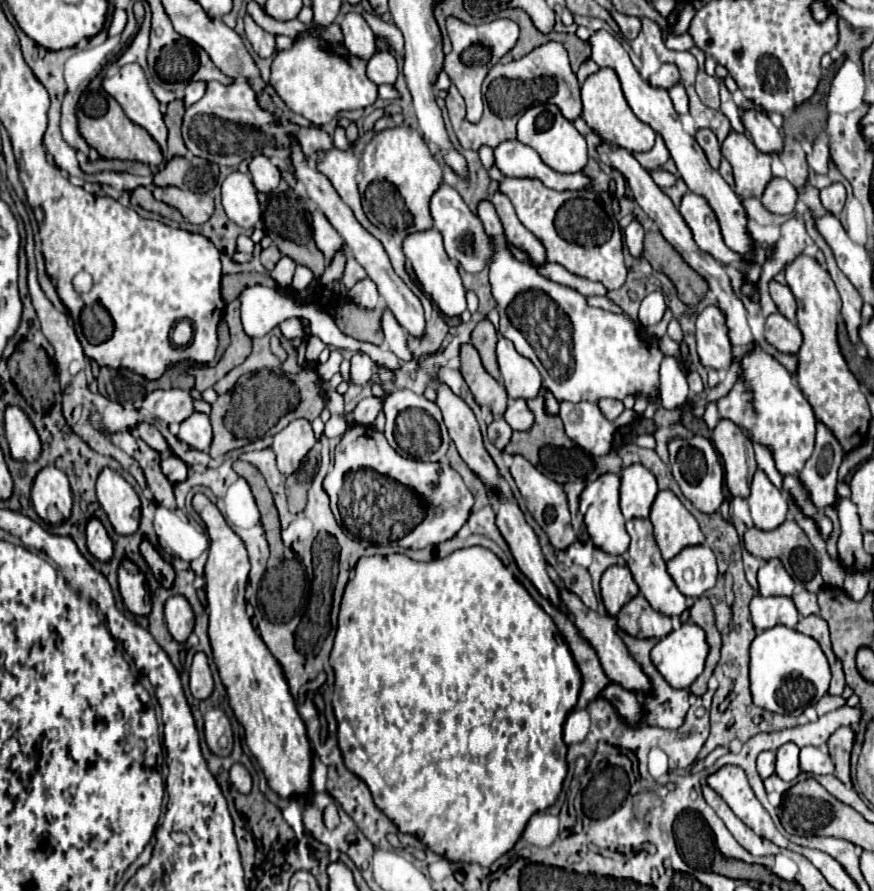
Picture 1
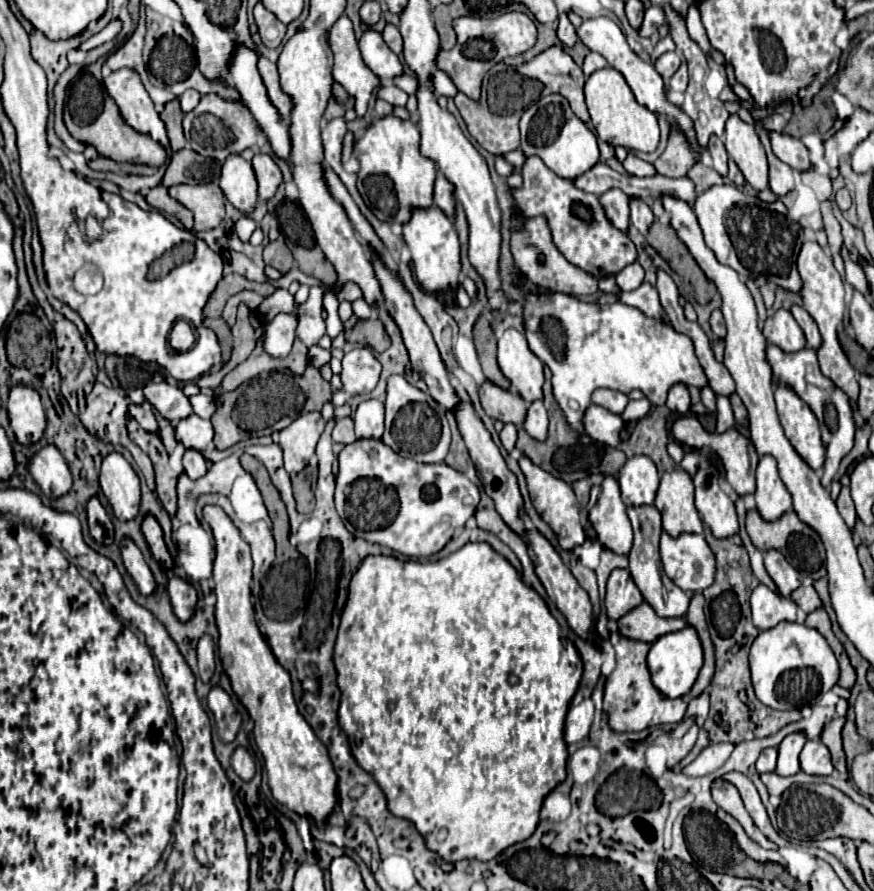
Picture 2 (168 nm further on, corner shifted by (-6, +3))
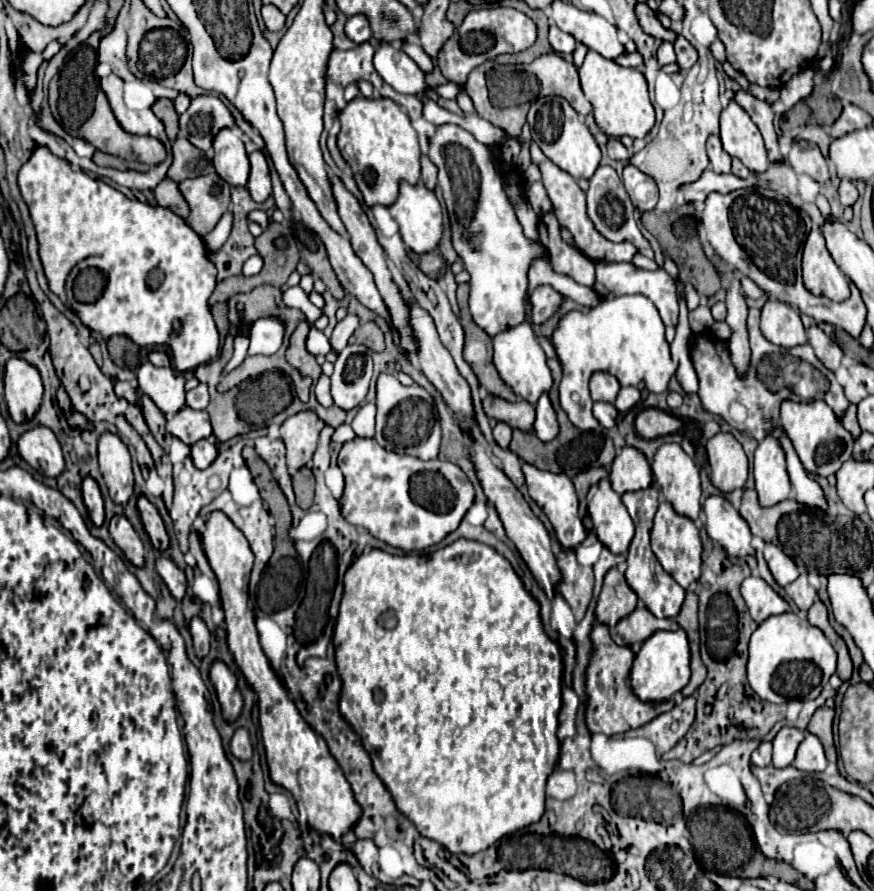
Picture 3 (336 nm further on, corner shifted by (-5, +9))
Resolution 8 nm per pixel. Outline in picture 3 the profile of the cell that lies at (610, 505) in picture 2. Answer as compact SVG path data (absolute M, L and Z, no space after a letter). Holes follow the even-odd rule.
M609 478L601 480L597 489L598 485L592 486L586 496L588 514L593 520L597 538L613 554L625 554L635 534L633 520L621 502L621 496L611 488Z

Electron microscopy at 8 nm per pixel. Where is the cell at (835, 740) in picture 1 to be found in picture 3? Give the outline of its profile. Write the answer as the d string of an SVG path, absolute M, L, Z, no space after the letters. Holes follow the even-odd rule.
M819 708L811 722L809 722L809 732L815 734L823 746L825 746L825 756L829 762L837 762L837 752L835 752L835 742L833 742L833 718L835 718L835 710L833 708Z

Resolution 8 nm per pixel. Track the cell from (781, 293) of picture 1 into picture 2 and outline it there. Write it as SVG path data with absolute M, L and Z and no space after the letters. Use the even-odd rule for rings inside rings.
M792 306L792 316L796 318L796 322L800 324L800 328L804 330L806 334L806 340L808 340L808 346L812 350L818 350L820 344L822 344L822 338L820 338L820 332L818 332L818 326L814 322L814 318L802 308L802 306Z

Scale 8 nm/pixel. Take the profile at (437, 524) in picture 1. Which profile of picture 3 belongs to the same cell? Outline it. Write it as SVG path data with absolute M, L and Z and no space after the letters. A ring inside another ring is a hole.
M355 438L351 442L345 442L339 450L337 464L345 476L345 492L339 500L341 514L345 516L345 520L355 526L363 526L377 540L383 540L389 546L405 552L421 552L429 546L435 546L447 534L457 530L459 522L463 520L465 512L471 508L475 498L473 484L459 466L441 460L423 462L415 456L387 452L377 444L375 438Z

